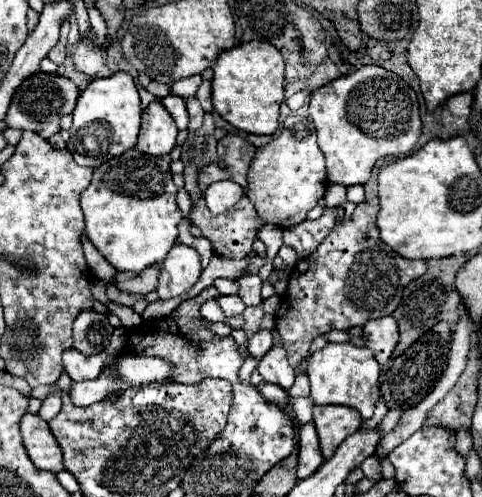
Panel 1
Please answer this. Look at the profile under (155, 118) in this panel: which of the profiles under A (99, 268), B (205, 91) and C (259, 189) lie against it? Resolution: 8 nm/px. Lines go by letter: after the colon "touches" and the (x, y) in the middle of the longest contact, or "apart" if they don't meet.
A: apart
B: apart
C: apart

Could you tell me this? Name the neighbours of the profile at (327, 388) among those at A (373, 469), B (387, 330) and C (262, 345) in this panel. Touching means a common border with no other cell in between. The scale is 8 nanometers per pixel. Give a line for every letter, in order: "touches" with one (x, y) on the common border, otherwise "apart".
A: apart
B: touches (374, 356)
C: apart

